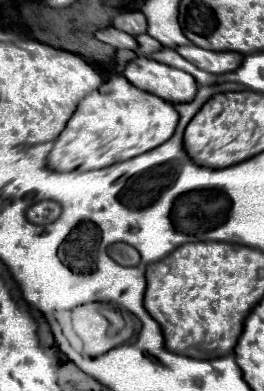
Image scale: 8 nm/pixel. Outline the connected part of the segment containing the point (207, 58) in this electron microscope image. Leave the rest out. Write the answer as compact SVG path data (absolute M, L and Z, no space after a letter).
M178 46L176 48L188 62L194 66L212 72L212 74L224 74L240 68L244 56L238 52L214 52L214 50L204 50L200 46Z

